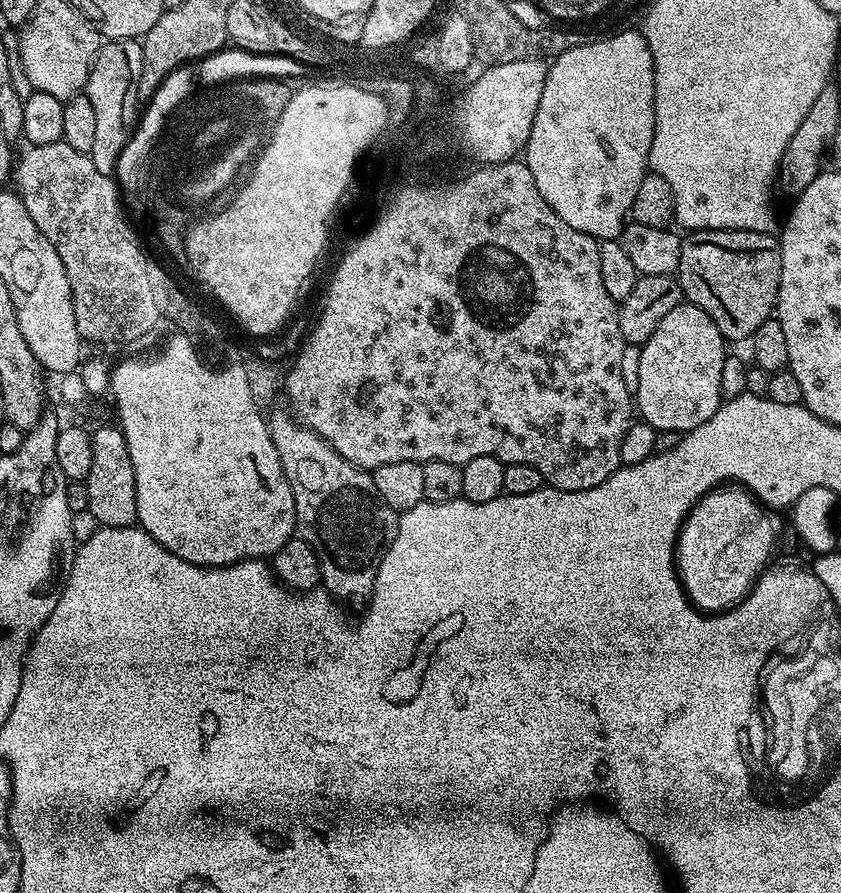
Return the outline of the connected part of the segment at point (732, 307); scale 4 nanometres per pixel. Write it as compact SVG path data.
M737 228L689 231L680 241L678 279L684 300L702 309L725 341L747 341L762 322L769 320L776 310L781 278L780 241L767 232Z

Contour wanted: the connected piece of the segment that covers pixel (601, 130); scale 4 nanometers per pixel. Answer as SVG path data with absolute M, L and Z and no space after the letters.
M622 31L589 39L548 64L546 86L542 86L542 99L526 145L528 169L550 210L566 226L582 230L582 234L590 234L598 241L615 240L624 231L634 194L638 194L638 186L642 186L642 178L649 171L648 155L654 138L654 62L650 46L643 31Z

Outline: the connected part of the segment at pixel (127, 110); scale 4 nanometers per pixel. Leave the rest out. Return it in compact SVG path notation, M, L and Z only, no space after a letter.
M139 39L109 40L96 56L90 78L84 87L83 95L90 98L94 115L98 117L90 155L94 166L98 166L98 170L102 170L102 174L107 176L115 173L119 155L137 128L138 113L142 108L138 86L143 73L144 45Z

